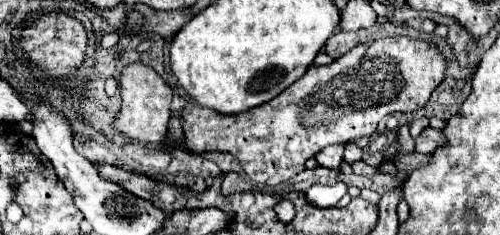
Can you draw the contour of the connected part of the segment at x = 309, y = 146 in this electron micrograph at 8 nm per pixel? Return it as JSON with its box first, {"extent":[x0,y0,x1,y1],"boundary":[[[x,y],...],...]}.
{"extent":[183,36,447,186],"boundary":[[[389,36],[371,44],[359,44],[335,62],[327,66],[311,66],[305,78],[299,78],[257,110],[247,110],[245,114],[219,114],[199,104],[187,104],[183,108],[183,134],[185,146],[191,152],[231,152],[239,162],[249,180],[257,184],[277,186],[291,180],[295,174],[305,170],[305,162],[313,158],[321,148],[329,144],[347,144],[361,136],[371,136],[383,116],[393,112],[415,112],[425,106],[433,90],[443,82],[447,68],[447,58],[437,52],[429,40],[409,38],[409,36]]]}

